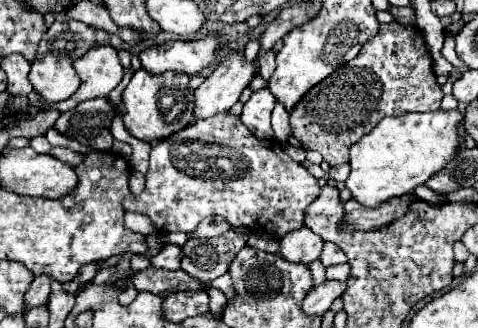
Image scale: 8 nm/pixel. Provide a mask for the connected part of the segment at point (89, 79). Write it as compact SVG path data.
M96 46L92 52L86 52L80 60L74 64L82 84L80 88L68 98L59 103L45 103L41 96L34 90L27 96L29 104L39 111L58 110L61 113L74 110L80 102L98 98L98 96L108 96L124 78L124 68L118 60L118 52L112 46Z

